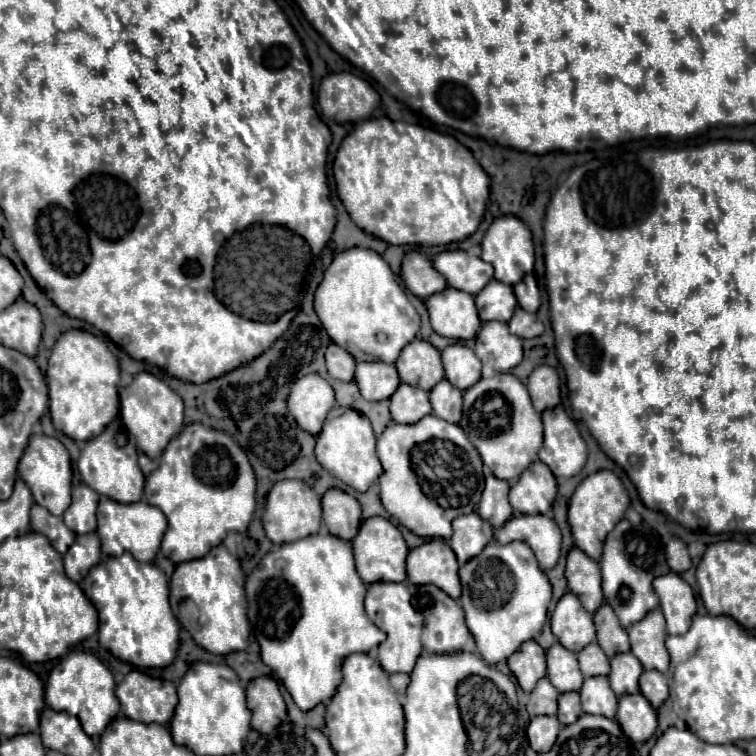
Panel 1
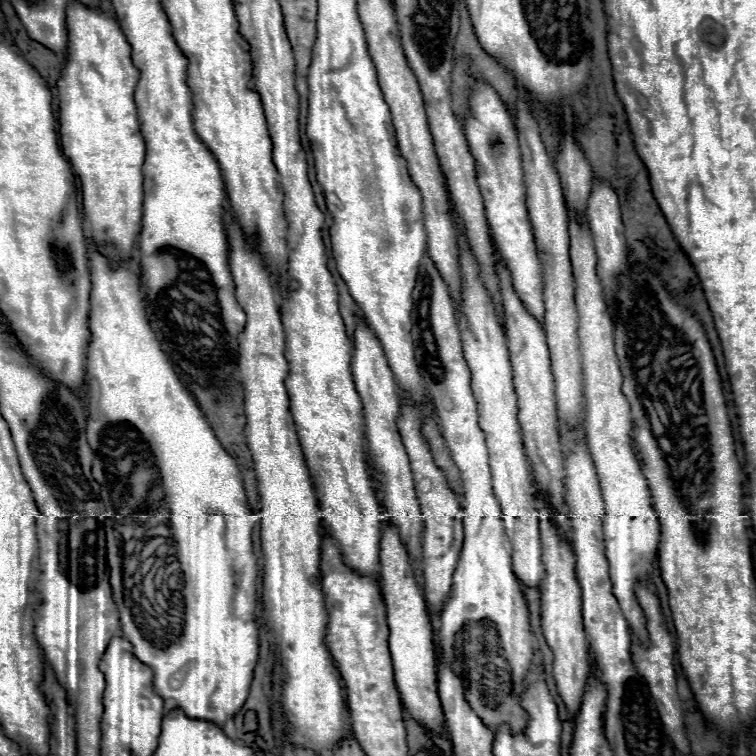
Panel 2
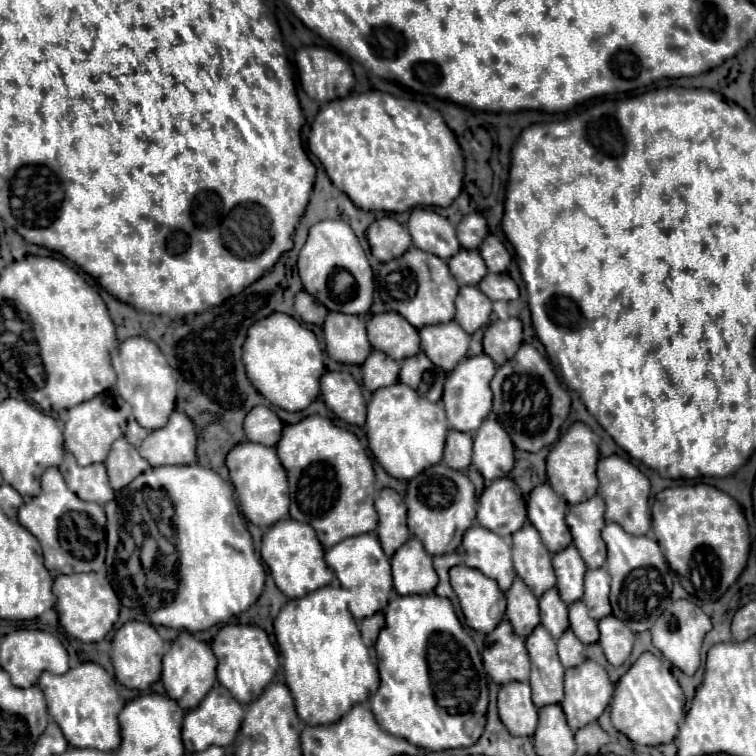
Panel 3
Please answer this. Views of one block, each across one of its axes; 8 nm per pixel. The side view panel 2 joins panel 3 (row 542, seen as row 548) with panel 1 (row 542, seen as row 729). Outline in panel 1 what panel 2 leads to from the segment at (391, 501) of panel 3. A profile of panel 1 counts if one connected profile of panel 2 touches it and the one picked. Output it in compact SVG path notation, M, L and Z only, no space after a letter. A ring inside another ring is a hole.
M432 538L412 548L406 558L406 574L414 586L434 584L454 600L460 596L458 562L442 538Z

